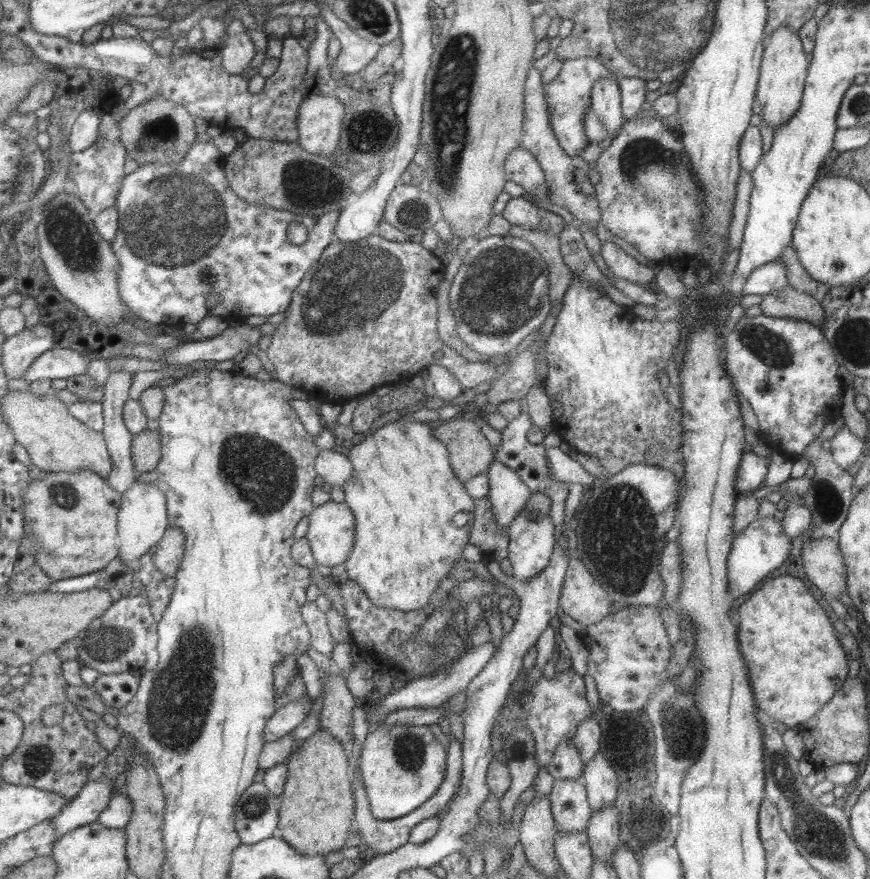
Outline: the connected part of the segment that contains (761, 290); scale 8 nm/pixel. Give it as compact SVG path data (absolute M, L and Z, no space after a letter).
M780 260L769 261L757 266L748 276L749 278L745 280L745 286L743 286L743 295L763 296L773 290L781 290L789 286L784 264Z

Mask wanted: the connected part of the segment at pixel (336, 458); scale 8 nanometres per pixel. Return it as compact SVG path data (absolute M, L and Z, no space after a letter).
M321 449L316 456L316 471L320 483L329 486L342 486L347 482L349 476L353 474L351 461L340 449Z

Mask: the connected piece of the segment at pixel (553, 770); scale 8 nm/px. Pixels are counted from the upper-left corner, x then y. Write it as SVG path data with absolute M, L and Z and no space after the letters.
M571 740L562 742L553 753L553 759L549 761L548 772L555 780L571 779L577 781L581 779L584 764L579 757L579 753L574 749Z

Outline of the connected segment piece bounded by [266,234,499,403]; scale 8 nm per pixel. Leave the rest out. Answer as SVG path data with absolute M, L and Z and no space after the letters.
M376 234L366 236L355 242L339 242L336 237L328 244L324 252L320 254L319 260L308 269L305 273L303 282L297 287L292 294L291 305L285 311L285 319L276 326L272 336L269 336L270 344L268 346L267 356L273 366L275 373L274 378L288 385L304 390L309 396L309 400L324 398L331 402L346 402L350 399L369 392L371 388L379 385L392 385L404 380L411 379L414 375L419 374L429 364L439 364L443 368L451 371L451 374L457 378L462 390L473 388L481 382L493 380L499 377L495 372L493 364L487 362L467 362L461 358L455 350L446 346L438 339L437 335L437 302L436 290L439 283L442 282L445 266L439 257L436 257L429 249L423 248L417 239L405 240L403 242L389 241L377 236Z

